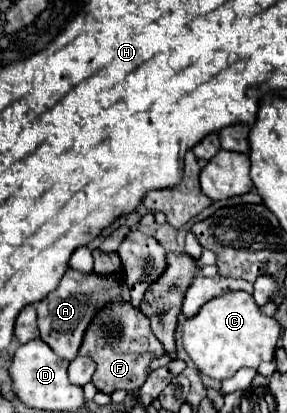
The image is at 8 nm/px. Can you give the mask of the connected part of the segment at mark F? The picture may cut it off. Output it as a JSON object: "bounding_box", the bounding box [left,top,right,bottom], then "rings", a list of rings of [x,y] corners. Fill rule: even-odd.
{"bounding_box":[78,303,164,393],"rings":[[[112,303],[98,311],[92,325],[88,327],[78,355],[88,355],[96,361],[96,373],[92,383],[102,393],[112,393],[116,389],[126,389],[128,393],[138,391],[148,377],[148,367],[154,359],[164,355],[162,343],[152,335],[148,319],[134,309],[130,303]]]}

